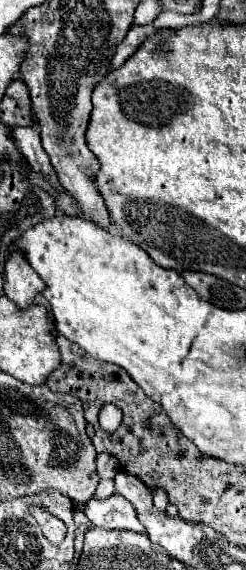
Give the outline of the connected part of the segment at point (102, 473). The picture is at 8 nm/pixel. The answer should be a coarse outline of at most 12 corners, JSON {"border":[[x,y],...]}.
{"border":[[100,453],[96,459],[96,475],[112,479],[118,473],[118,461]]}

